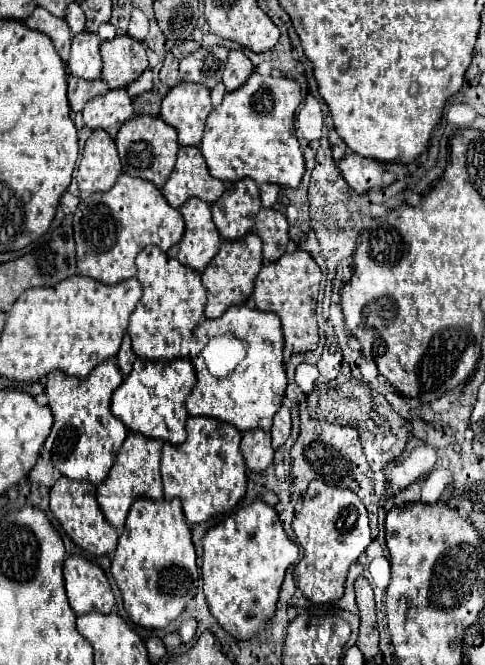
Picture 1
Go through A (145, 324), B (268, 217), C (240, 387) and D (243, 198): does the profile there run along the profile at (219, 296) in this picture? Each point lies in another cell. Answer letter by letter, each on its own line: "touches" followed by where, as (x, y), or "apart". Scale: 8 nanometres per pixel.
A: touches (204, 288)
B: touches (262, 243)
C: touches (221, 314)
D: touches (238, 238)

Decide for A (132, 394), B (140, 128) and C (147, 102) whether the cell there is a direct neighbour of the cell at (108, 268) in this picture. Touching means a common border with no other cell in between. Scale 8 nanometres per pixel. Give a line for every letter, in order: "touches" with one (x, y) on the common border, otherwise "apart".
A: apart
B: touches (142, 178)
C: apart

